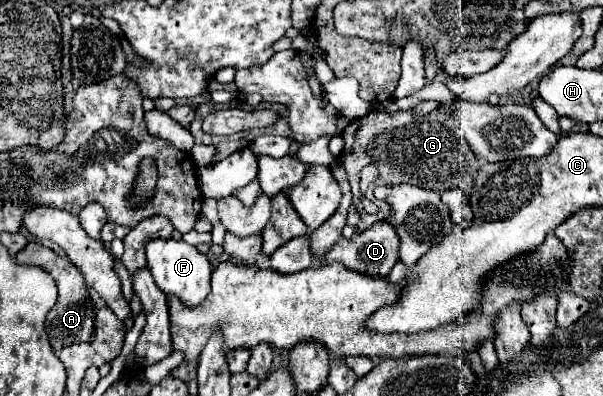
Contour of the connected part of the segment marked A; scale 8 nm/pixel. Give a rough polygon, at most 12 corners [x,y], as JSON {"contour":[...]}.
{"contour":[[28,243],[16,261],[48,271],[58,301],[46,333],[60,347],[88,341],[94,303],[80,269]]}

